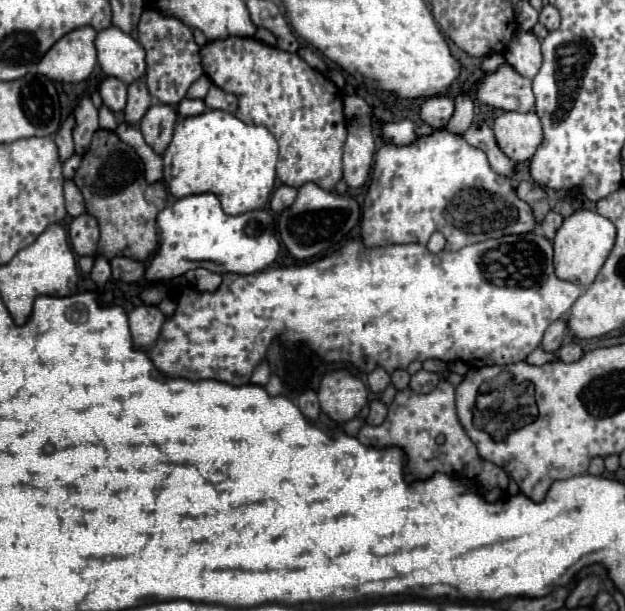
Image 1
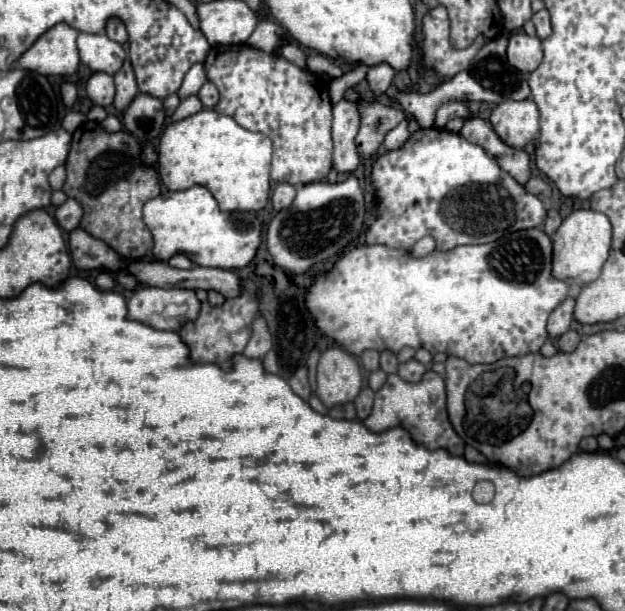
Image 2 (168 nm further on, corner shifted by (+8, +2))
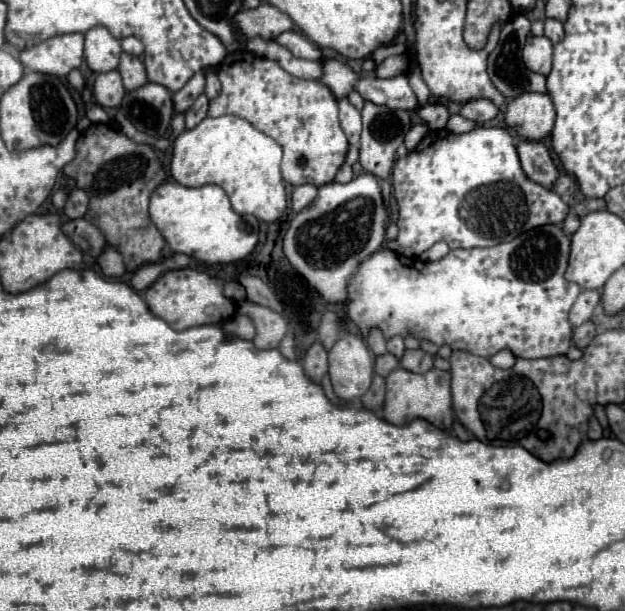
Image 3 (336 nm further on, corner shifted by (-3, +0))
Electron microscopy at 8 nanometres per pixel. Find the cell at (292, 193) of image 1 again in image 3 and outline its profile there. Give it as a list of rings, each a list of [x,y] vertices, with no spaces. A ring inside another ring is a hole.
[[[301,184],[301,186],[295,186],[293,188],[293,194],[291,194],[291,208],[295,212],[303,210],[307,204],[311,204],[311,200],[317,196],[317,188],[313,184]]]

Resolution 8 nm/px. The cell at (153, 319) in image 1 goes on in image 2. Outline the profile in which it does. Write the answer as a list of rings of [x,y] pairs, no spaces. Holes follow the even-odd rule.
[[[138,288],[128,300],[128,318],[138,320],[154,330],[176,330],[184,322],[194,320],[200,312],[200,300],[192,290],[164,290],[164,288]],[[166,306],[186,306],[186,314],[166,316]]]

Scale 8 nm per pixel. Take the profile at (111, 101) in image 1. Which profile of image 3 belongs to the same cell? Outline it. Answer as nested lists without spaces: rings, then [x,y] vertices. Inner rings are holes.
[[[117,70],[99,74],[93,86],[93,98],[103,108],[117,108],[125,96],[121,74]]]

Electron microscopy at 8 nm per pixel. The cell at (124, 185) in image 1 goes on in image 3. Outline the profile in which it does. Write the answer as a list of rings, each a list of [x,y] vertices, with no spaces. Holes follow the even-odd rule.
[[[91,124],[81,132],[75,144],[75,160],[71,160],[63,172],[75,180],[77,188],[89,194],[85,218],[99,226],[107,242],[121,252],[129,272],[137,270],[141,264],[159,260],[165,240],[157,230],[145,228],[151,226],[147,214],[149,194],[165,182],[165,172],[151,146],[135,144],[107,124]]]

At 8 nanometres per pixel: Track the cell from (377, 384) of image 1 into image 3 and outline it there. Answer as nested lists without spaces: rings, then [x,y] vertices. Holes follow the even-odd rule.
[[[371,328],[369,336],[367,336],[367,346],[371,348],[371,352],[375,356],[387,352],[387,348],[385,348],[385,336],[383,336],[383,332],[379,328]]]

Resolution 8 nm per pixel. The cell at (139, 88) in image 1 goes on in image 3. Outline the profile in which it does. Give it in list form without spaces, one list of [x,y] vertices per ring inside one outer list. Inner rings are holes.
[[[121,52],[121,60],[117,66],[121,78],[123,78],[123,86],[125,90],[135,90],[139,86],[143,86],[147,82],[147,74],[145,74],[145,66],[141,62],[141,58],[131,56]]]

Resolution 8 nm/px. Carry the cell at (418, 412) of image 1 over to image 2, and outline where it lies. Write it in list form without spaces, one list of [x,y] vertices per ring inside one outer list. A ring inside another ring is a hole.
[[[428,370],[424,378],[418,384],[404,382],[398,374],[390,374],[386,384],[376,392],[376,400],[372,414],[364,420],[364,426],[376,434],[400,426],[406,428],[412,436],[412,440],[418,446],[424,446],[428,450],[446,450],[452,456],[462,456],[464,454],[464,440],[454,432],[448,412],[446,412],[446,390],[444,390],[444,380],[434,372]]]

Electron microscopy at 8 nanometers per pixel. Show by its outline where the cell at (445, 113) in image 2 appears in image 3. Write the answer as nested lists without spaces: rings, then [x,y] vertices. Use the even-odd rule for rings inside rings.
[[[471,100],[461,108],[461,116],[475,124],[485,124],[499,114],[499,108],[491,100]]]

